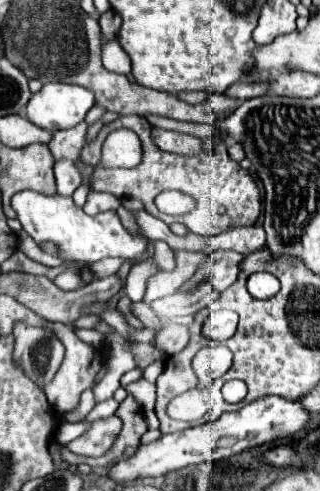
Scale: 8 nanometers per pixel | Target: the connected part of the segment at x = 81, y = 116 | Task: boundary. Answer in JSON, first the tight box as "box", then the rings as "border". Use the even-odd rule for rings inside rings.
{"box":[27,82,95,130],"border":[[[49,82],[41,88],[41,92],[33,94],[27,104],[27,118],[35,122],[39,128],[45,130],[63,130],[73,128],[75,124],[85,120],[85,114],[95,104],[95,94],[89,88],[77,84],[63,84],[63,82]]]}

